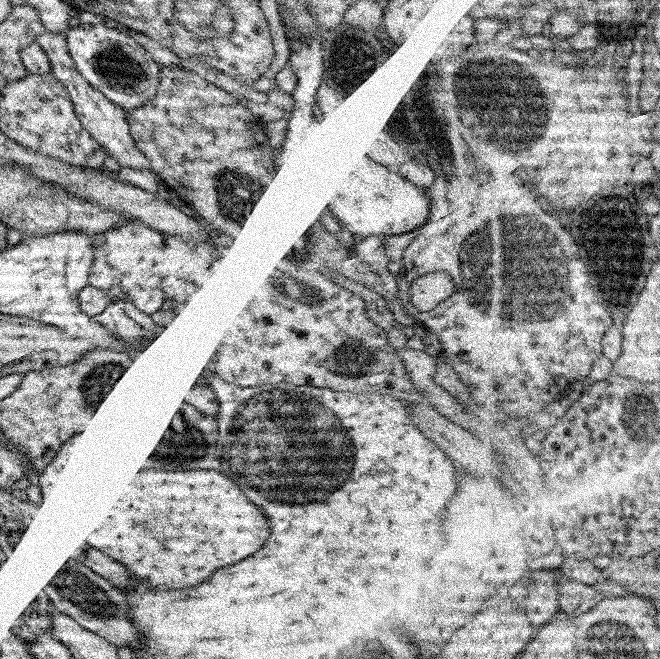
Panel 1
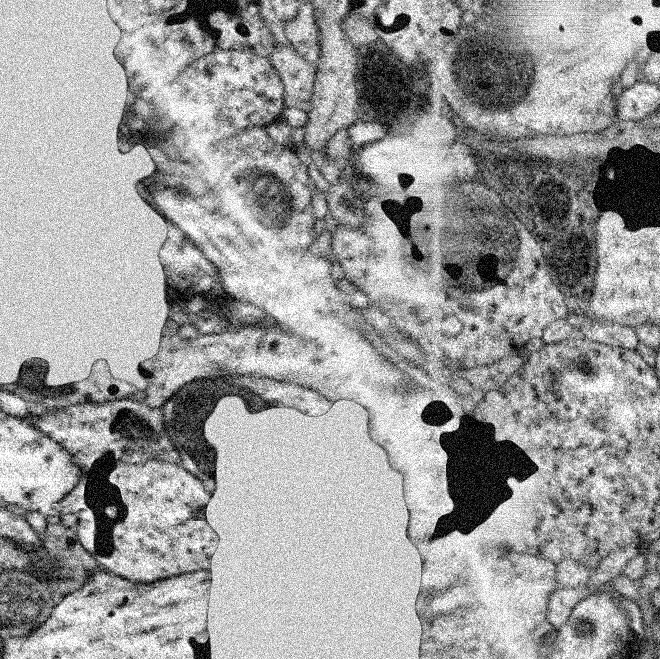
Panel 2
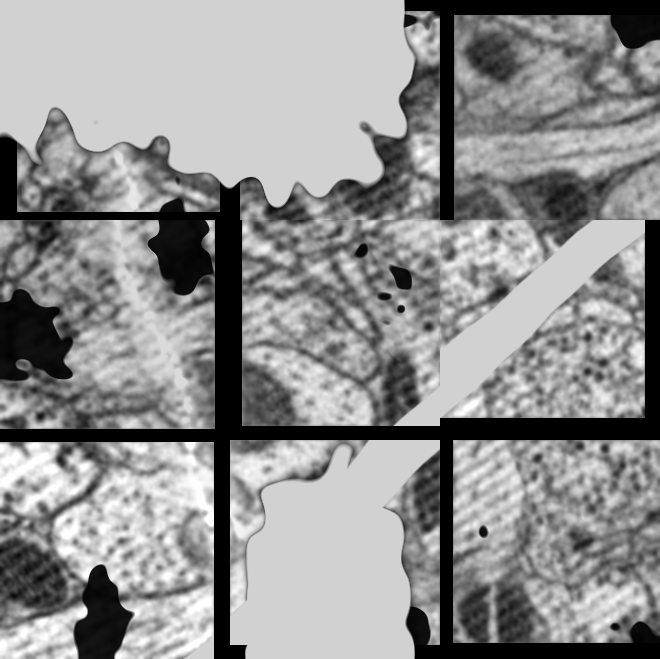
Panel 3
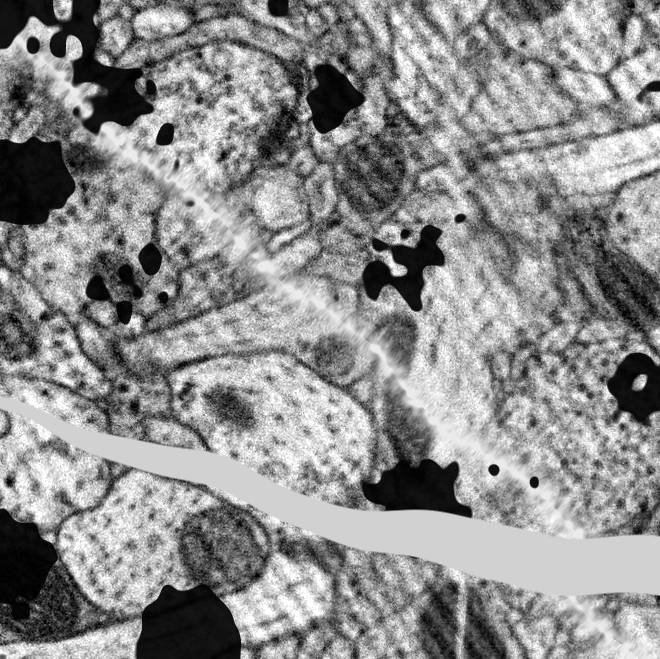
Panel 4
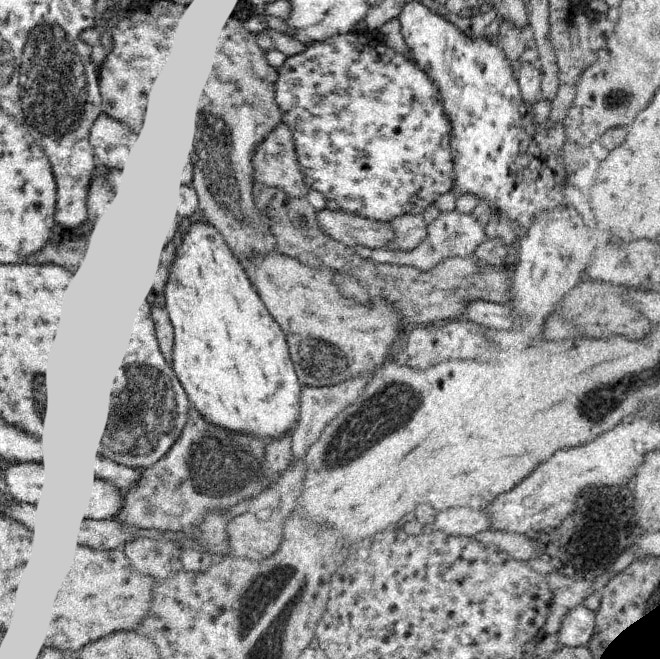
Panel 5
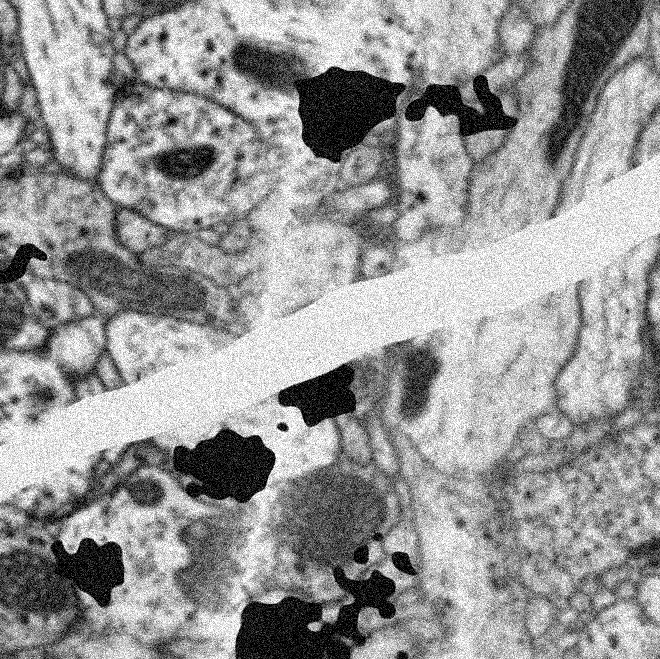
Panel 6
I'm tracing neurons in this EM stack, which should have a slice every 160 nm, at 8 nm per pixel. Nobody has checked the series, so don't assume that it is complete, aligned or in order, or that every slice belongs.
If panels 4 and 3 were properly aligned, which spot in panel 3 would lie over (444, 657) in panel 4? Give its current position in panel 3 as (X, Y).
(476, 631)

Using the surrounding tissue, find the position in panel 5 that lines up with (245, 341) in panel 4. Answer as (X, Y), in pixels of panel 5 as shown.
(258, 285)

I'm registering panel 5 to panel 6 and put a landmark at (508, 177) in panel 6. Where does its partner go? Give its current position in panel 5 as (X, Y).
(567, 377)

